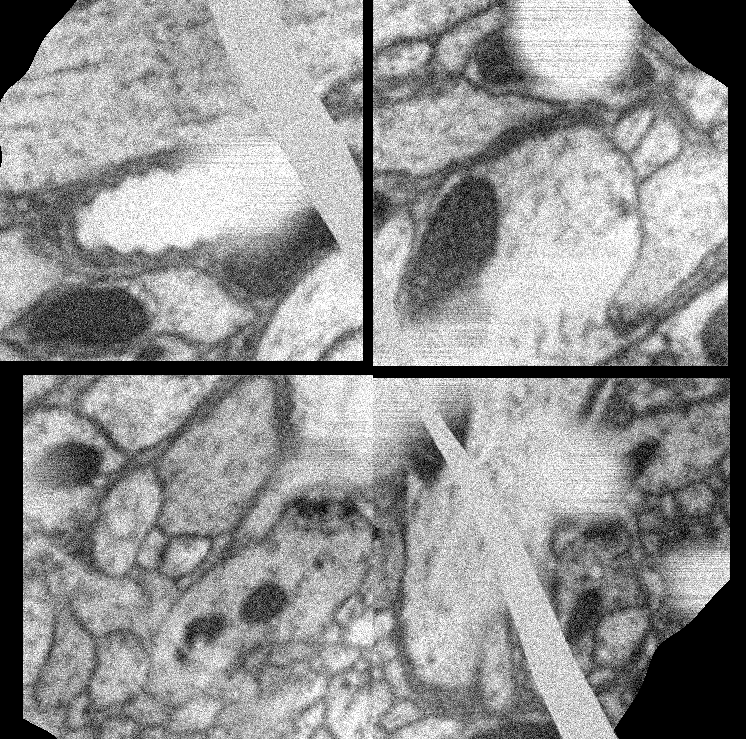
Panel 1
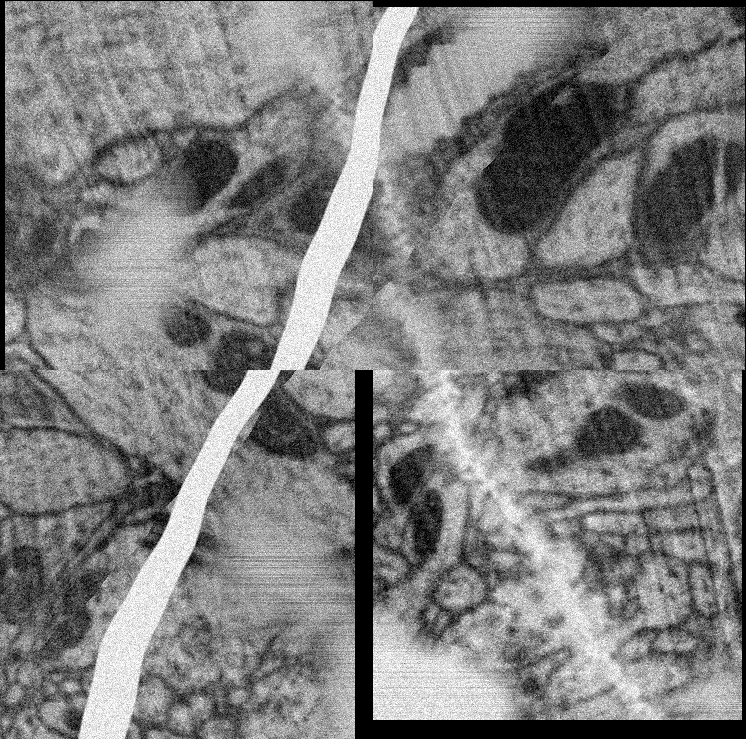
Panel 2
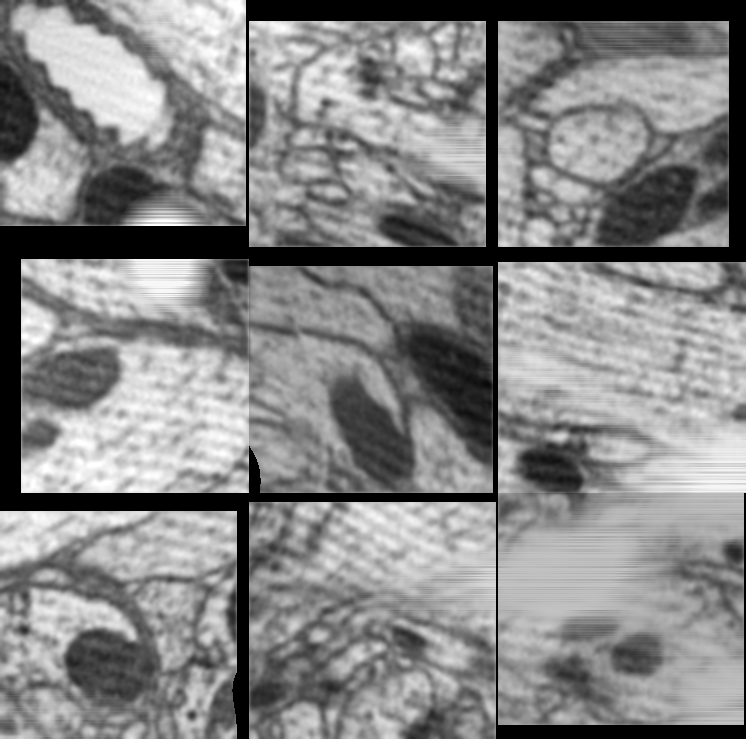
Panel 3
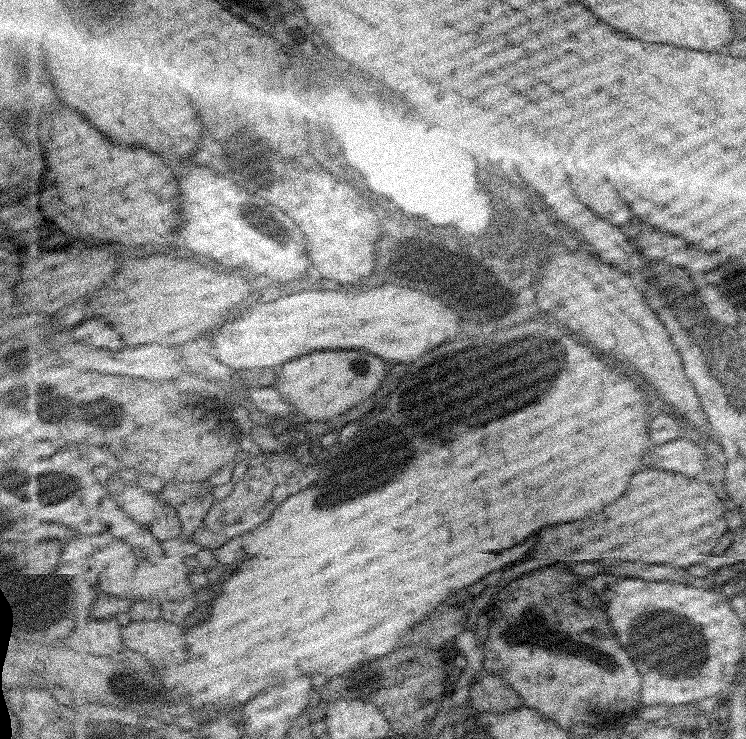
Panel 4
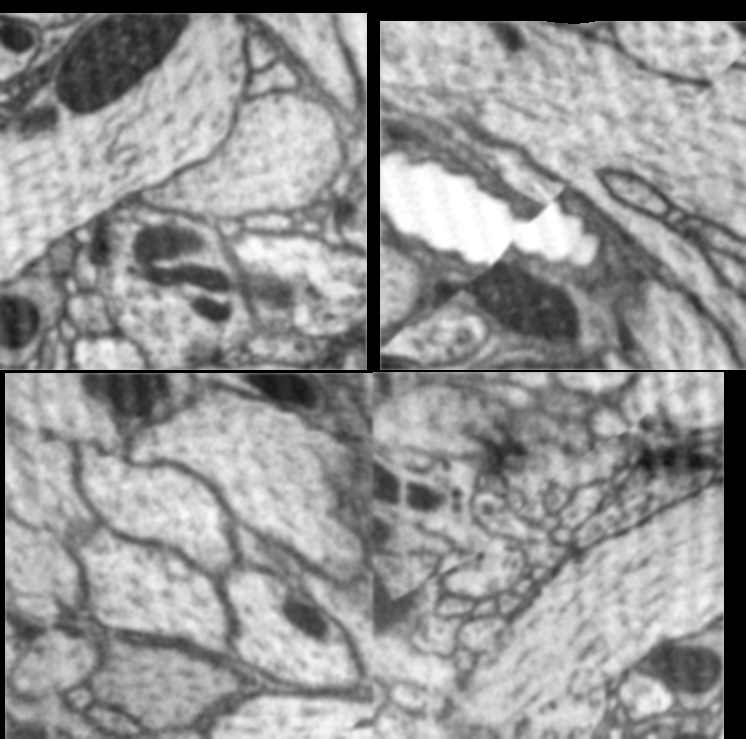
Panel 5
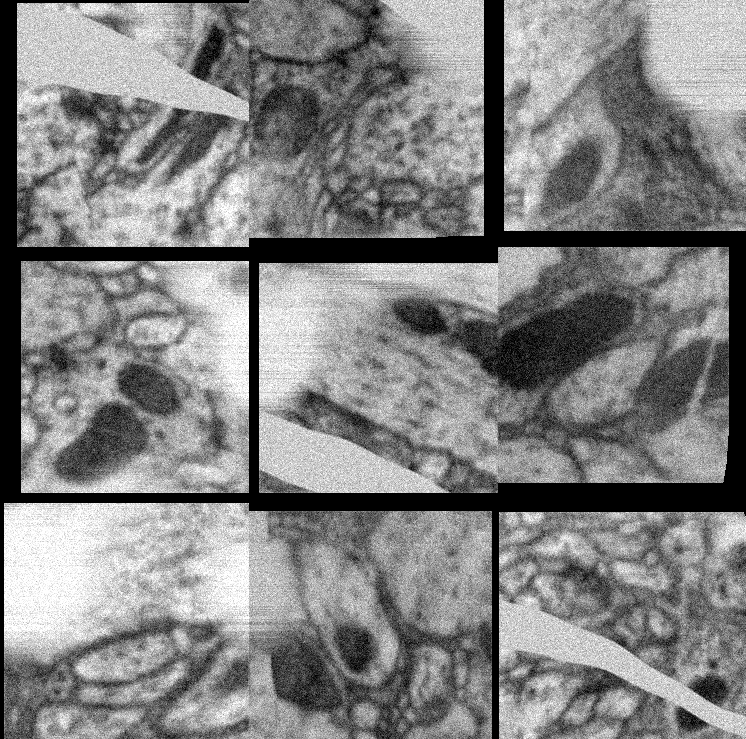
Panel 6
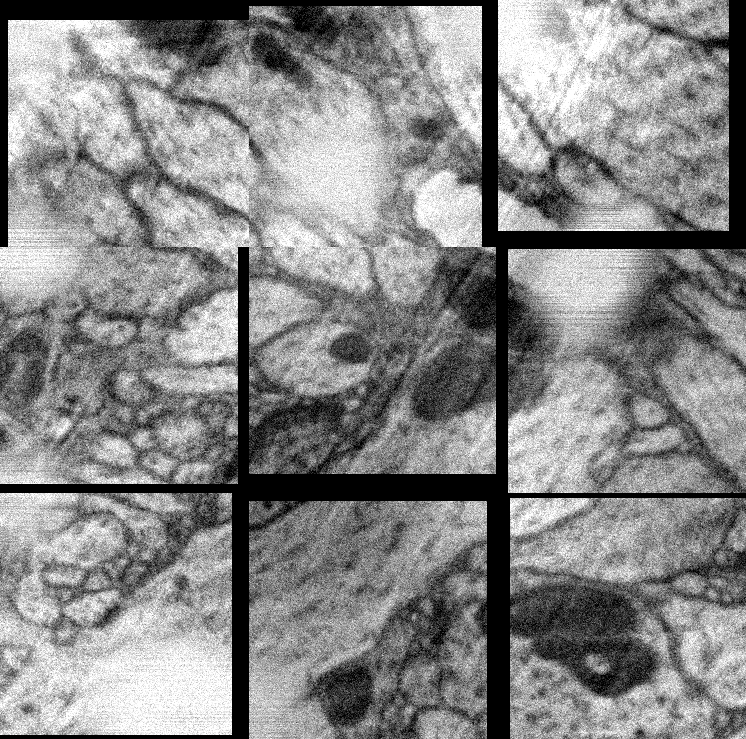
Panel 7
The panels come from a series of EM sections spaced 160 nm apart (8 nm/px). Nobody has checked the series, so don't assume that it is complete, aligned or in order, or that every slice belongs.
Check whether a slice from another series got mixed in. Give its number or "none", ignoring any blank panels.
none

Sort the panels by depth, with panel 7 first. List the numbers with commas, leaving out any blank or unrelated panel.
7, 5, 4, 1, 3, 2, 6

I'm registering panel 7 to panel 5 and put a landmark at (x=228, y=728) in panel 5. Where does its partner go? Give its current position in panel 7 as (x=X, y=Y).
(x=226, y=320)

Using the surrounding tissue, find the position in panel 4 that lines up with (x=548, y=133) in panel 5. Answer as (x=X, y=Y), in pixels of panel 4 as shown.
(x=522, y=104)

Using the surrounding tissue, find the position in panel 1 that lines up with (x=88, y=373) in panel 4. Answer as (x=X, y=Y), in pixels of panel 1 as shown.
(x=206, y=592)

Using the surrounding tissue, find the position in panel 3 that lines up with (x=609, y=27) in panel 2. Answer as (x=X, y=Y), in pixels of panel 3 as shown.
(x=401, y=273)

